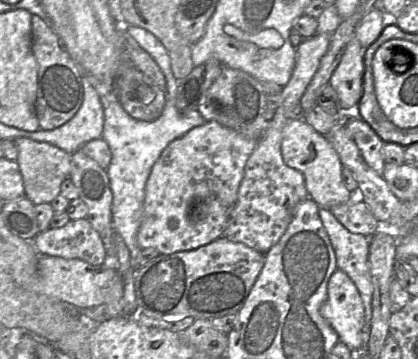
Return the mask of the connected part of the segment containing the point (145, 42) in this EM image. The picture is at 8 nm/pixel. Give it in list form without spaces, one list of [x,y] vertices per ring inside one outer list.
[[[120,25],[121,32],[128,33],[157,63],[166,80],[165,107],[159,118],[154,121],[141,121],[132,118],[119,102],[114,87],[100,84],[92,76],[88,76],[92,86],[97,90],[104,111],[104,126],[102,138],[111,150],[111,162],[106,169],[110,188],[113,194],[112,201],[112,227],[122,237],[129,252],[130,263],[133,269],[139,267],[139,253],[142,250],[137,242],[138,231],[142,222],[145,188],[152,167],[173,140],[183,136],[191,129],[203,125],[206,121],[198,110],[179,113],[176,108],[176,95],[178,80],[171,70],[171,60],[163,44],[147,30],[136,27]]]

